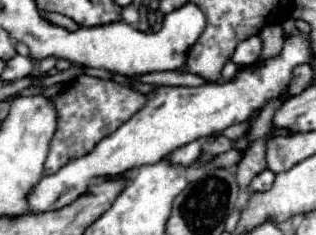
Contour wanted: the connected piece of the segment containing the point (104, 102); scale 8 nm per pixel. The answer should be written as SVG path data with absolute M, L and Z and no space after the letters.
M80 75L70 87L58 93L52 101L58 111L58 129L50 141L50 153L44 163L44 171L48 175L56 173L72 157L90 153L100 139L112 135L122 123L126 123L136 111L142 109L146 95L134 91L128 85L120 85L90 75Z

